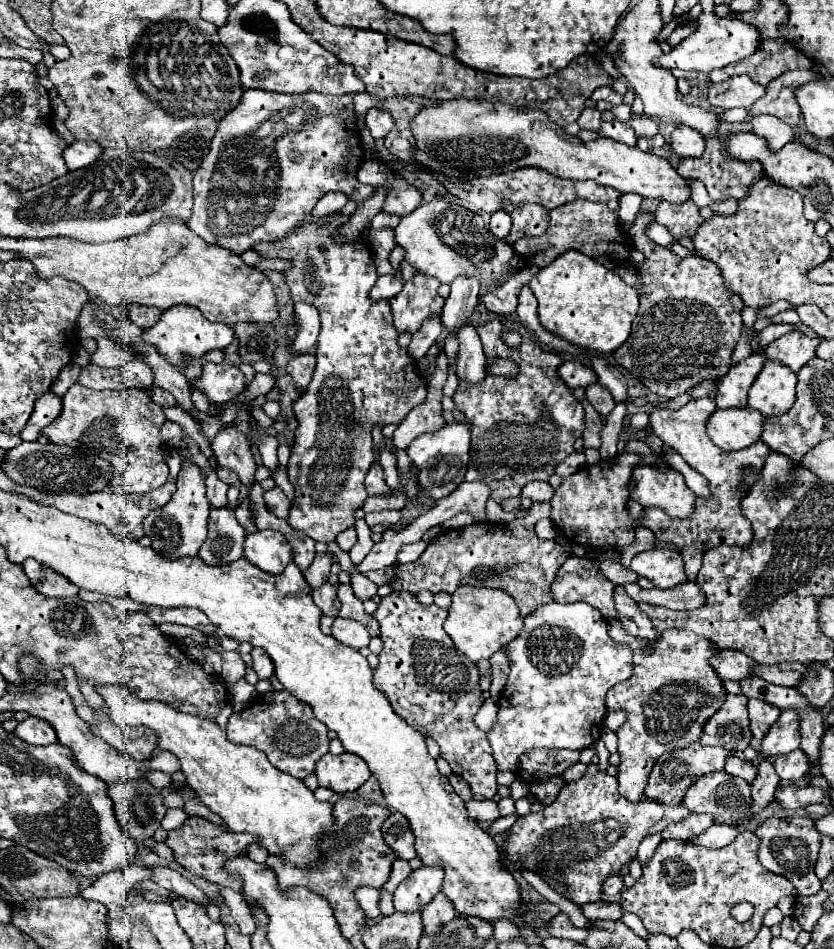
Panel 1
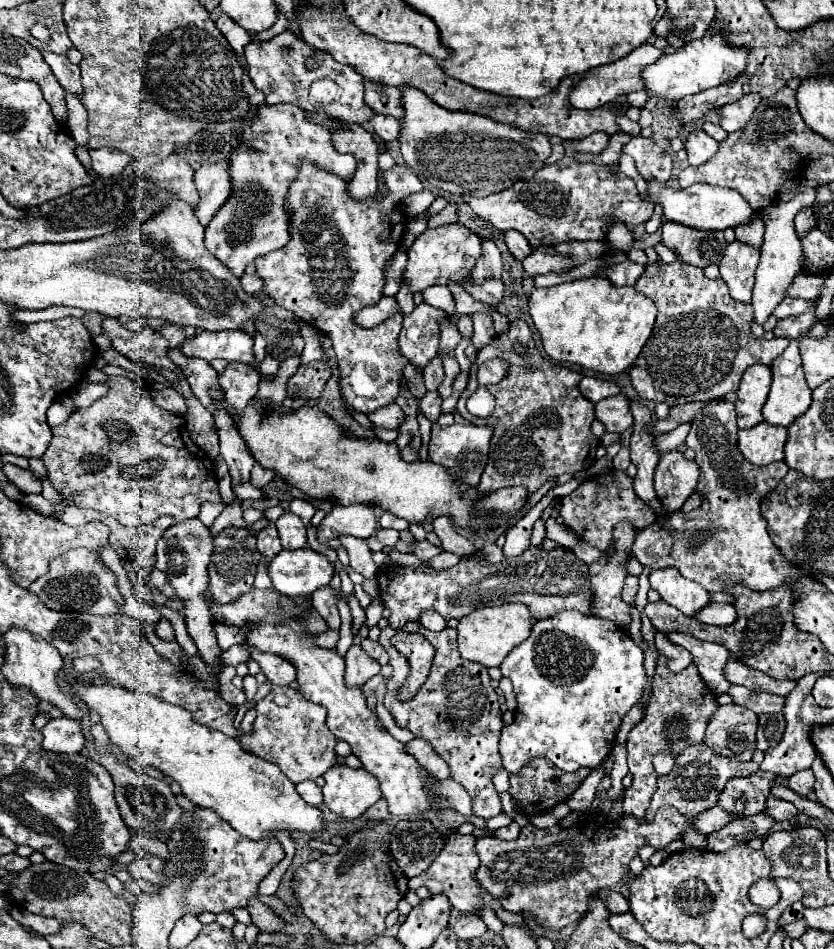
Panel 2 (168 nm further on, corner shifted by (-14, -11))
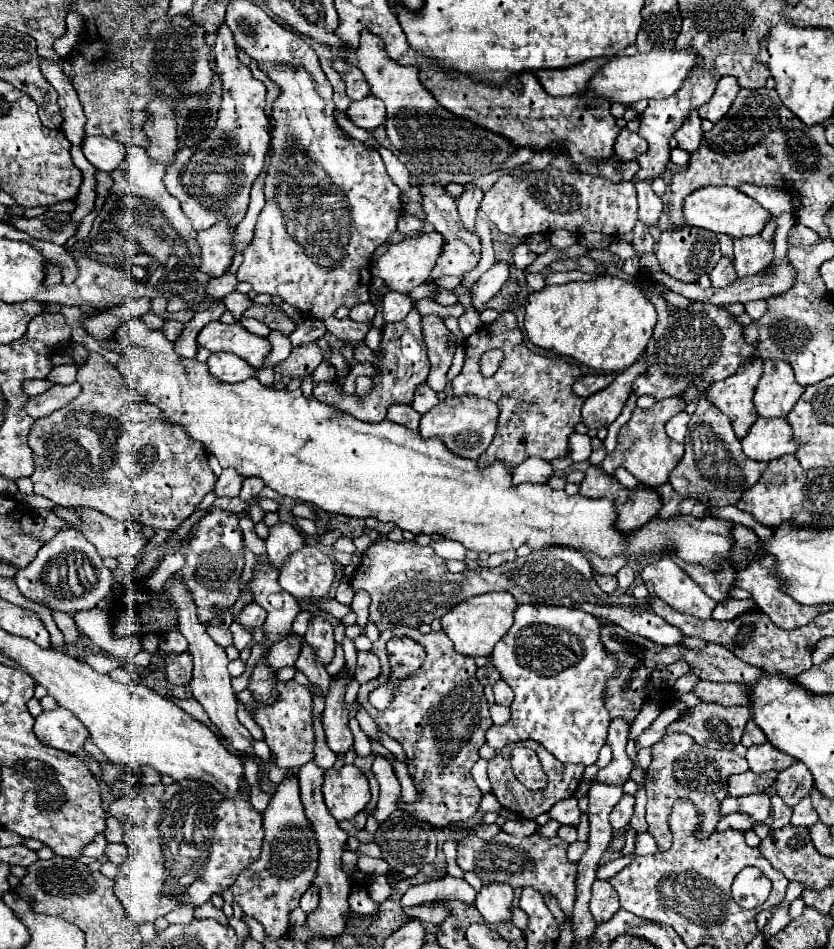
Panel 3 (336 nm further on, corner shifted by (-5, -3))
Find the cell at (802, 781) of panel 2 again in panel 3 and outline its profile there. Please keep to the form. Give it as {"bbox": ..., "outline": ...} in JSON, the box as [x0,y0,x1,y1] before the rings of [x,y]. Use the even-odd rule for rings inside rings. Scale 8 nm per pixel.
{"bbox":[775,761,813,807],"outline":[[[797,761],[789,769],[779,773],[779,777],[775,781],[775,789],[777,789],[777,795],[785,801],[785,805],[793,807],[811,793],[813,777],[811,777],[809,769],[801,761]]]}

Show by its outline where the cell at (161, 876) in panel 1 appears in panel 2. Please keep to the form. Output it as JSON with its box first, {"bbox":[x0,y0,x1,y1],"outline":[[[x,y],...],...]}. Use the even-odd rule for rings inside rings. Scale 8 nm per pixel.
{"bbox":[128,857,166,883],"outline":[[[150,857],[150,859],[136,859],[134,863],[128,865],[128,871],[134,877],[140,877],[144,881],[150,883],[164,883],[166,881],[166,873],[164,873],[164,861],[158,857]]]}

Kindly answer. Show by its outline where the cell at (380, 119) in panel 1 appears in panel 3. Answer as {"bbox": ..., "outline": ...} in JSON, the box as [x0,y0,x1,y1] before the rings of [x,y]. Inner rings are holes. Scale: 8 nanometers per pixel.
{"bbox":[347,95,385,131],"outline":[[[367,95],[363,101],[351,101],[347,107],[347,117],[361,129],[373,131],[385,121],[385,105],[373,95]]]}

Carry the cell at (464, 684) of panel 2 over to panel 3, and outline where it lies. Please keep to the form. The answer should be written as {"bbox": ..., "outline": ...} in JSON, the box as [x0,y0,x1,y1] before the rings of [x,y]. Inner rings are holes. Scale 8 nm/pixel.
{"bbox":[357,625,493,827],"outline":[[[399,625],[383,631],[377,643],[373,643],[371,651],[379,657],[381,677],[363,683],[357,699],[361,707],[365,707],[367,713],[375,719],[379,729],[401,743],[407,757],[409,775],[415,779],[415,789],[419,793],[419,799],[415,803],[403,803],[399,799],[397,809],[415,815],[417,819],[427,821],[433,827],[447,827],[449,823],[467,821],[477,813],[481,801],[481,791],[469,771],[479,759],[477,751],[485,743],[485,731],[493,725],[483,687],[475,679],[475,661],[471,657],[455,653],[451,639],[443,631],[421,635],[417,629]],[[395,637],[409,637],[421,643],[427,651],[427,657],[417,671],[409,673],[409,677],[393,689],[389,707],[385,711],[377,711],[369,703],[369,693],[389,683],[391,665],[385,643]]]}

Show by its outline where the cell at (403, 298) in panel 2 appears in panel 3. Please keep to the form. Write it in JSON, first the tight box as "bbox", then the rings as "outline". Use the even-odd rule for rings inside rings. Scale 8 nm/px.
{"bbox":[383,291,413,323],"outline":[[[395,291],[385,293],[385,297],[383,297],[383,319],[385,319],[385,323],[403,321],[407,317],[407,313],[411,311],[411,307],[413,307],[413,301],[409,299],[409,295],[395,293]]]}

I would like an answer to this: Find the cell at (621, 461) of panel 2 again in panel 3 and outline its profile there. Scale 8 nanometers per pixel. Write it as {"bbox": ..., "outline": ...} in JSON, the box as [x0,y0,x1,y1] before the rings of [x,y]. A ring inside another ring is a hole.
{"bbox":[601,397,685,487],"outline":[[[671,397],[671,399],[661,399],[657,401],[651,409],[639,409],[635,407],[631,419],[621,427],[619,437],[617,437],[617,447],[605,457],[601,463],[603,471],[613,475],[617,467],[627,469],[639,483],[649,485],[649,487],[659,487],[669,481],[669,471],[679,463],[683,457],[683,445],[669,439],[665,433],[665,423],[677,415],[679,411],[685,409],[685,401],[681,397]]]}

